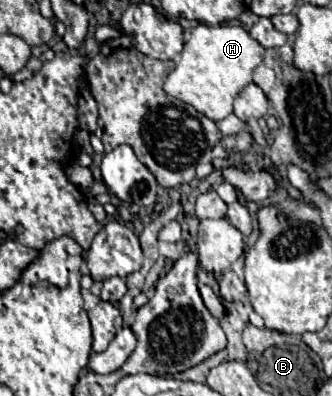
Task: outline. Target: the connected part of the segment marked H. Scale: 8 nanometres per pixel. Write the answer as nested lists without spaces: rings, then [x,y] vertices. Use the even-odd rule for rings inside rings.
[[[198,24],[190,30],[190,40],[184,44],[176,68],[168,74],[164,90],[214,122],[222,120],[232,114],[234,96],[252,82],[252,72],[262,62],[262,56],[264,48],[242,26]]]

